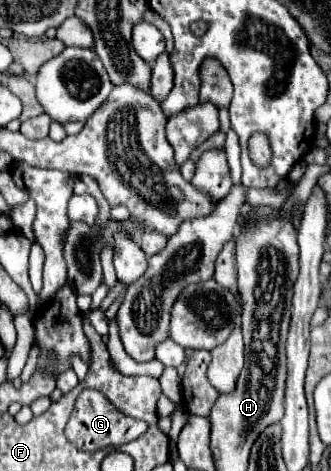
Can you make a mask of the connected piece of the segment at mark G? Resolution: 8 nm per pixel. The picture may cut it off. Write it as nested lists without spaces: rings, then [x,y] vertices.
[[[83,389],[81,395],[75,401],[75,409],[71,413],[71,419],[65,427],[65,435],[79,447],[85,451],[93,451],[93,449],[101,449],[105,445],[123,445],[129,443],[133,439],[137,439],[139,435],[143,435],[149,429],[147,421],[141,419],[133,419],[125,413],[121,413],[111,401],[107,401],[107,397],[97,391],[97,389]]]

